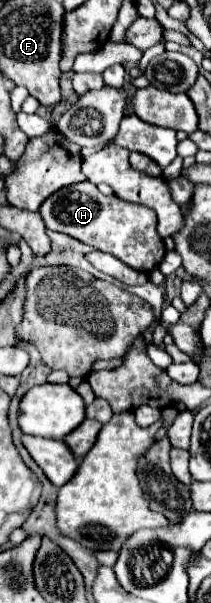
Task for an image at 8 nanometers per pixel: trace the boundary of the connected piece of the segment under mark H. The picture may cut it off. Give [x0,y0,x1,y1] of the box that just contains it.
[39,180,165,272]

